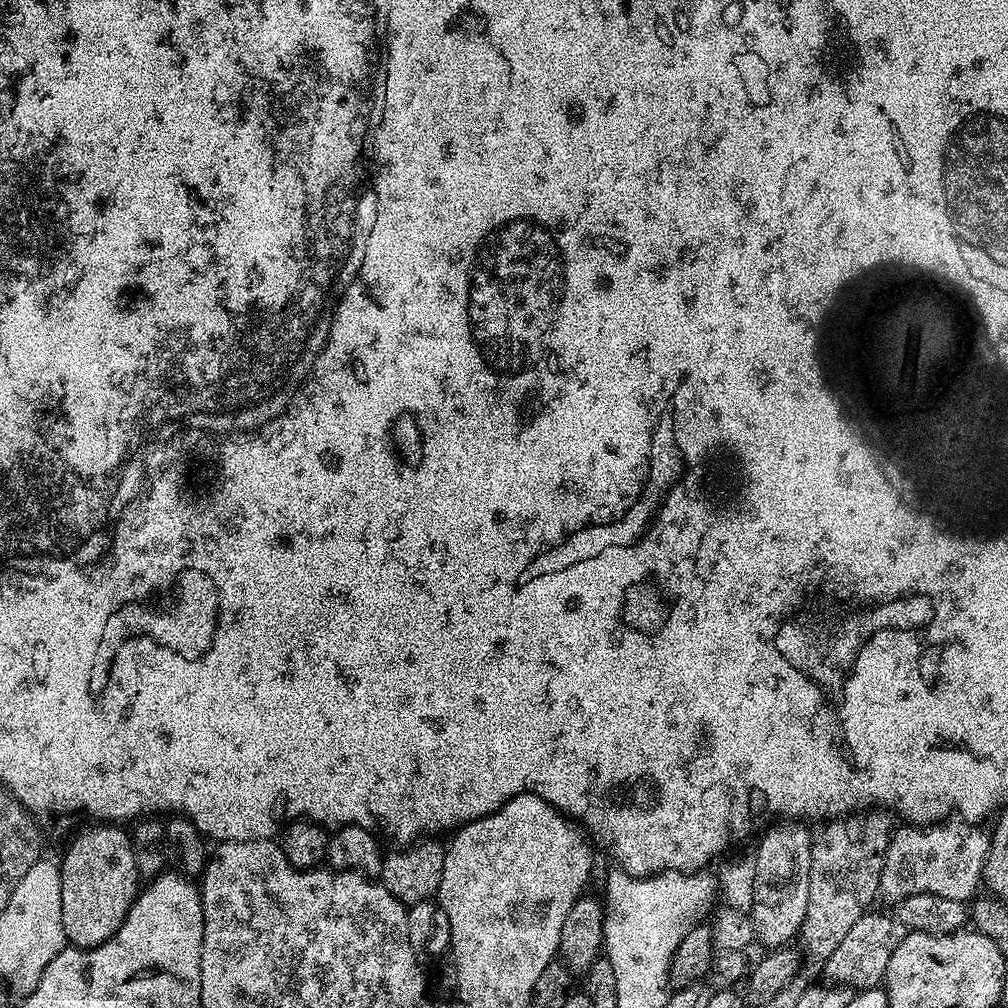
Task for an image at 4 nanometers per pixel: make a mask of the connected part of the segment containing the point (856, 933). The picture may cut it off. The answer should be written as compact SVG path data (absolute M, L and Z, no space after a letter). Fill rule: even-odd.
M865 914L858 918L858 922L854 922L854 927L847 932L846 938L842 938L842 942L838 942L834 954L830 954L824 964L823 975L833 985L863 990L875 988L883 981L886 966L890 966L890 956L894 954L894 950L898 950L898 942L902 942L906 929L895 915L872 915Z

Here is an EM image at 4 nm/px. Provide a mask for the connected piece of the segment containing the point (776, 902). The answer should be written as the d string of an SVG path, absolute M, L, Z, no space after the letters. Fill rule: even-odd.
M781 819L759 837L760 845L754 850L756 876L750 915L759 943L761 940L770 950L789 945L799 935L805 920L810 898L810 850L814 836L804 828L807 827L803 823Z

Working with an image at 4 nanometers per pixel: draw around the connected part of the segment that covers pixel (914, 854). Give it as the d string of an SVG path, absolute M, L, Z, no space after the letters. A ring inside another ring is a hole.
M949 818L938 824L927 826L900 826L890 838L890 846L886 850L886 858L882 866L879 895L889 896L892 902L905 900L914 894L938 894L938 898L954 898L965 902L977 895L984 875L984 863L988 857L990 836L983 832L981 825L963 818Z

